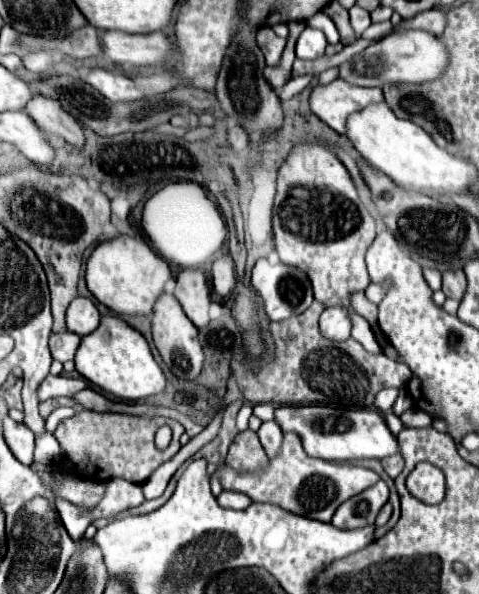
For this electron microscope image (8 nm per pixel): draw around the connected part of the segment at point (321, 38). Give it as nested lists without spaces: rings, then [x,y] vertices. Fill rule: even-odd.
[[[305,27],[305,31],[297,39],[297,57],[299,59],[317,59],[325,55],[327,39],[325,33],[313,27]]]

